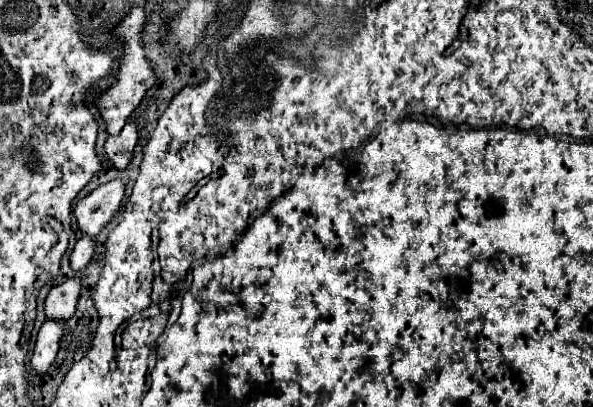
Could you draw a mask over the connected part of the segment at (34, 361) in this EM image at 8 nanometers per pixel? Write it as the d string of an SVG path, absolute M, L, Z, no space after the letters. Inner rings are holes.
M46 320L38 332L38 342L34 348L34 354L30 358L30 368L36 374L46 374L52 360L58 354L58 342L64 330L64 322L56 322L56 320Z

